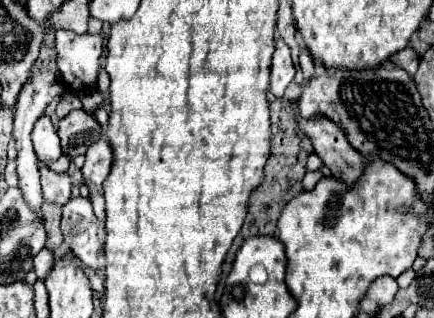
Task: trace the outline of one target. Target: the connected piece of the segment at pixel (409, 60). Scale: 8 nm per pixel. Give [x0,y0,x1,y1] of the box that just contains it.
[390,47,418,75]

